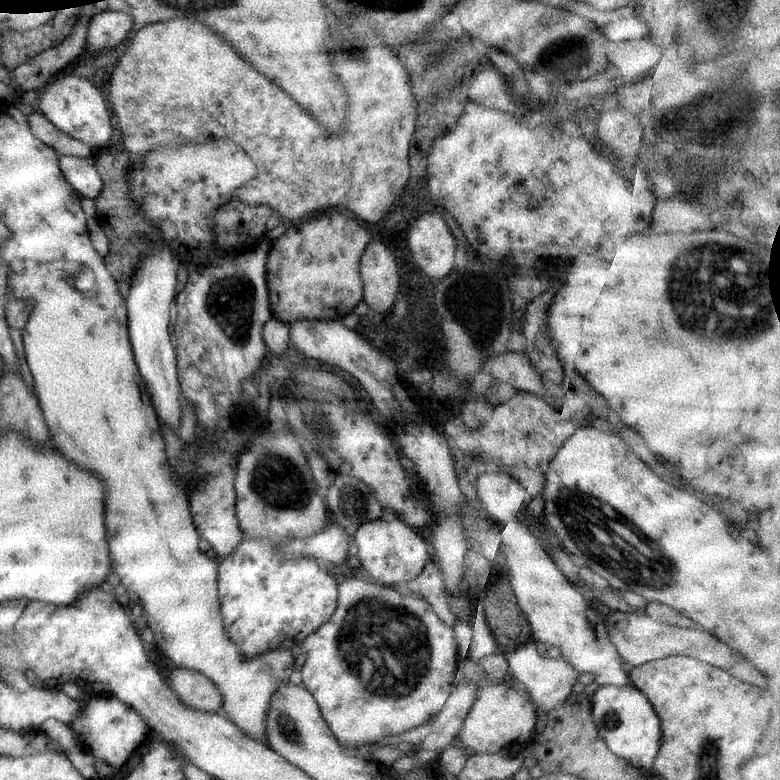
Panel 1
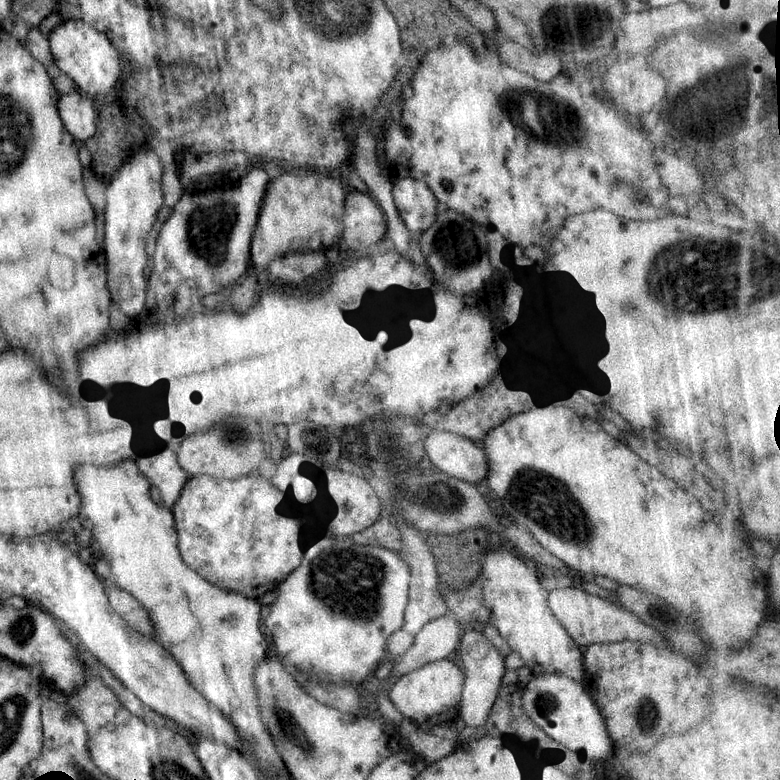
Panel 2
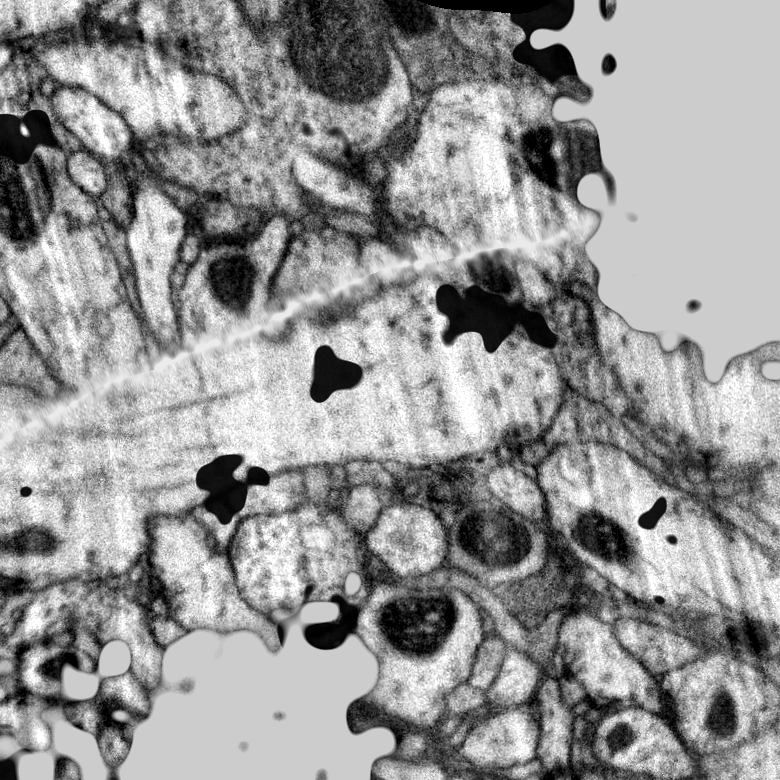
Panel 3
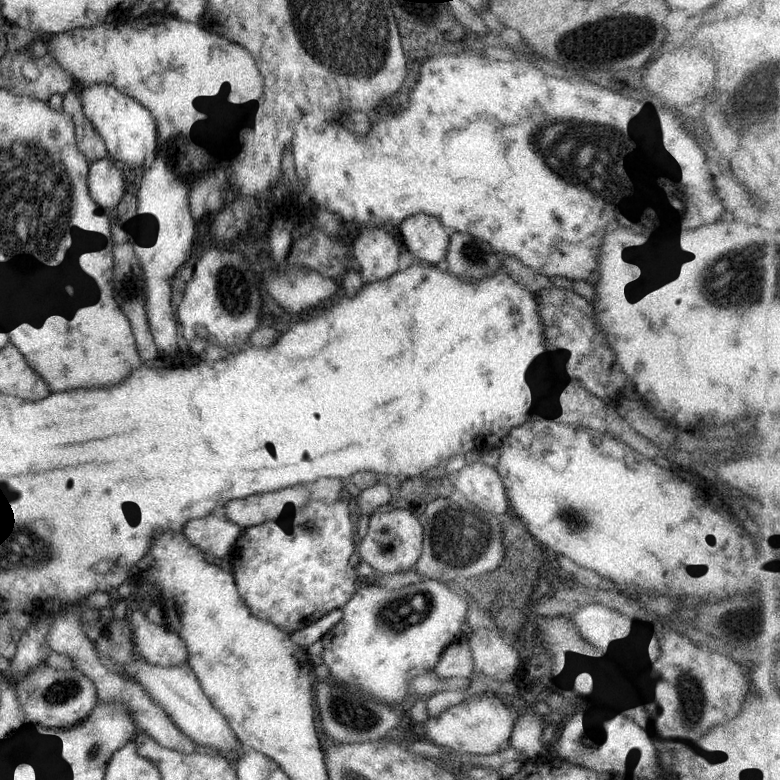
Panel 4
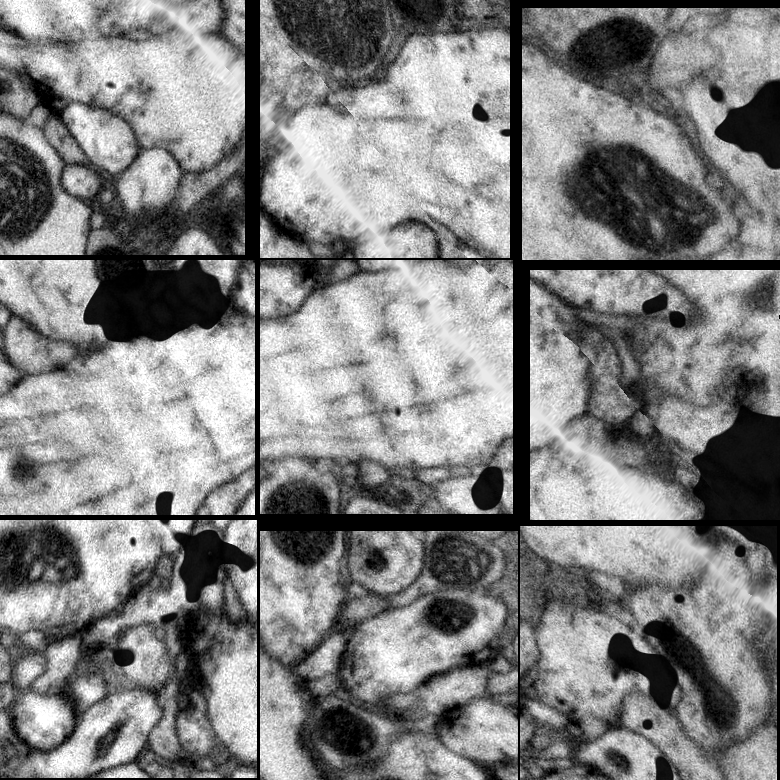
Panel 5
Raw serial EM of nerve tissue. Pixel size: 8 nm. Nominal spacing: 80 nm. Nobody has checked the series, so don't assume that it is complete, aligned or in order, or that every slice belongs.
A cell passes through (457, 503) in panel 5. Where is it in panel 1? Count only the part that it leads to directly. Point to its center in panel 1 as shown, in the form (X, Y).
(503, 499)

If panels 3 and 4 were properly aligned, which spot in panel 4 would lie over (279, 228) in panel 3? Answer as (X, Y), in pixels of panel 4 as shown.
(283, 222)

